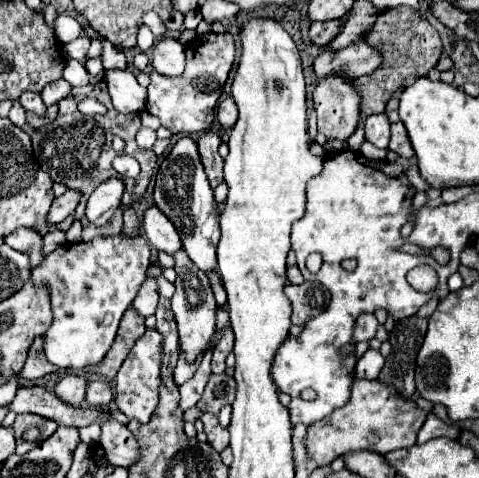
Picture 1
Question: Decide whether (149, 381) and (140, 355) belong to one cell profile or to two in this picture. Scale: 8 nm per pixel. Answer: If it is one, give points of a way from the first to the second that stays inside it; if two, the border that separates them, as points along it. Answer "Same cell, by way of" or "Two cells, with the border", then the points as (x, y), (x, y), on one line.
Same cell, by way of (146, 369)

